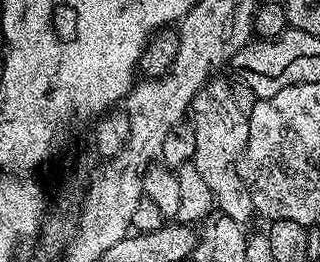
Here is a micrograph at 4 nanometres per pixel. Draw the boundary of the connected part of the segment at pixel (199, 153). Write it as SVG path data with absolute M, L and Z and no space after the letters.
M221 75L214 76L198 91L191 106L191 124L195 131L192 168L197 169L207 187L211 187L216 208L237 225L248 226L248 221L255 217L253 195L246 178L237 174L237 168L242 168L247 151L249 114L244 108L241 110L232 87Z

